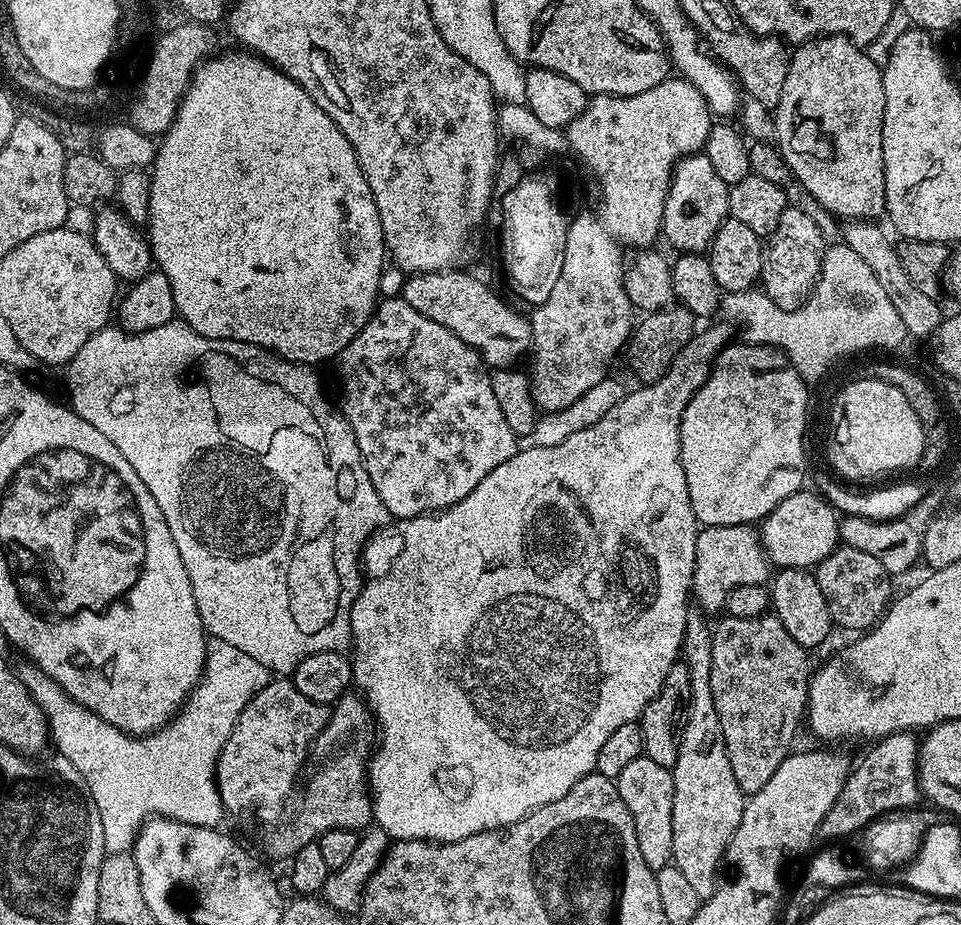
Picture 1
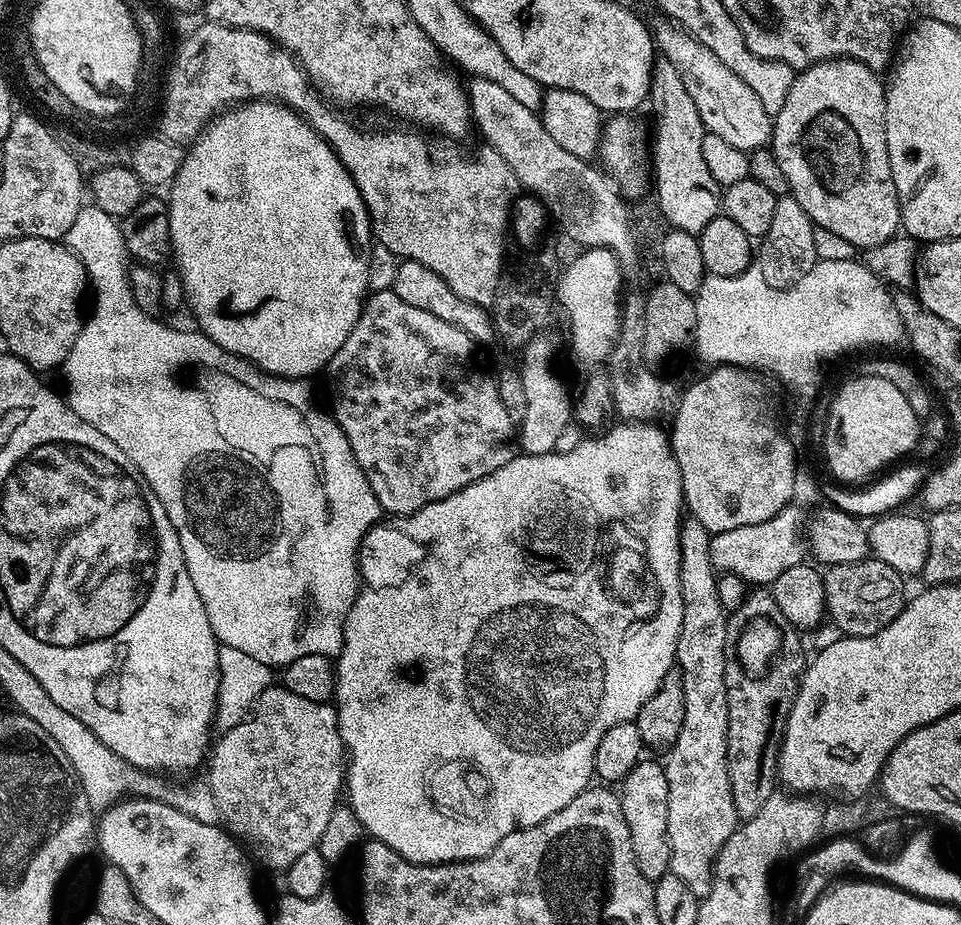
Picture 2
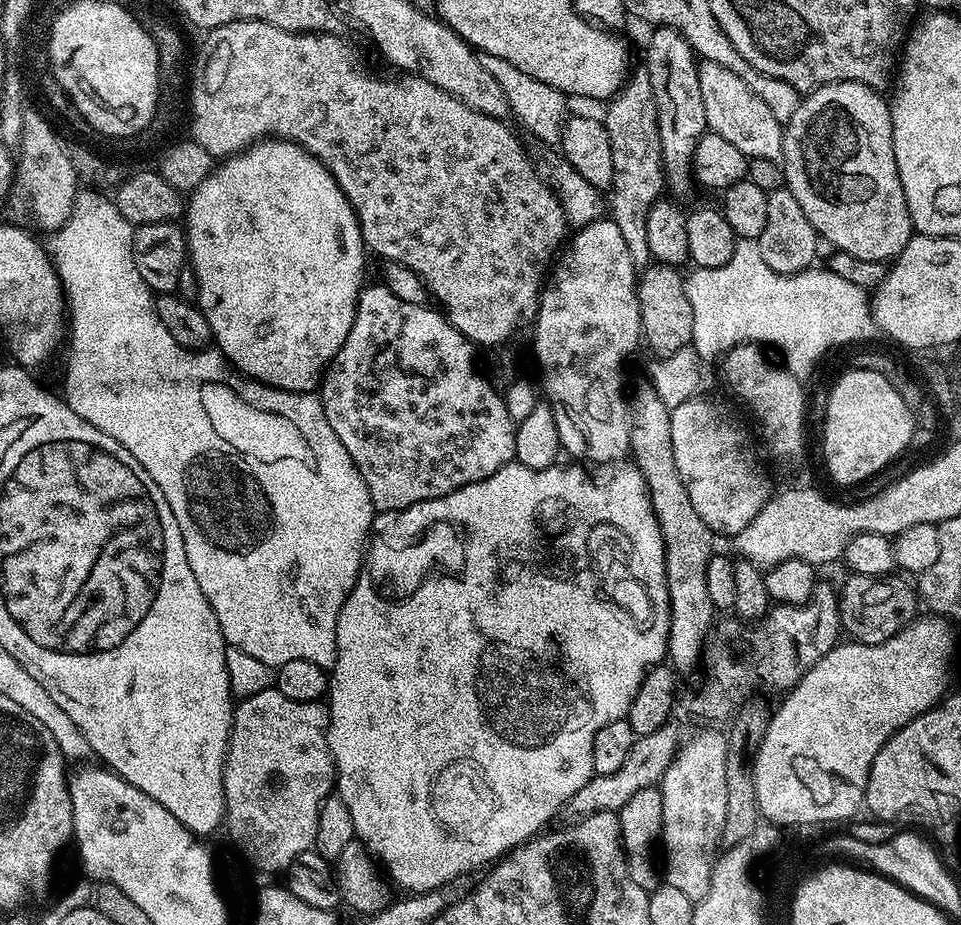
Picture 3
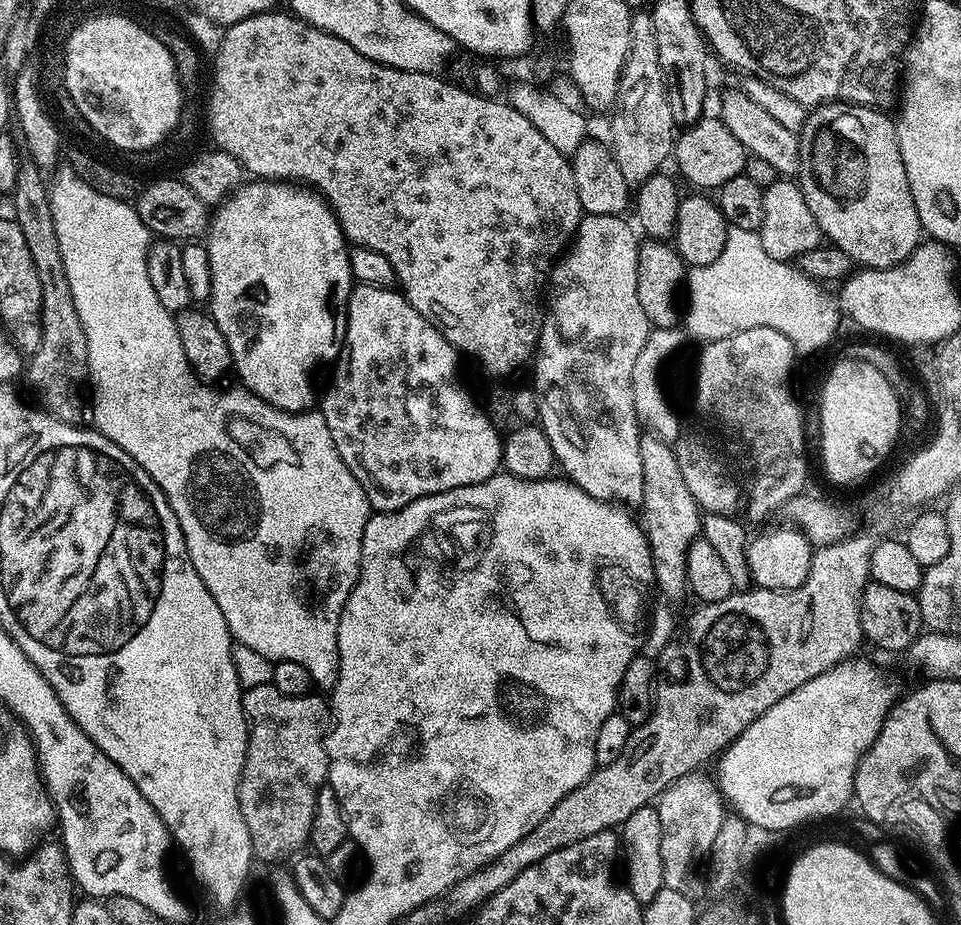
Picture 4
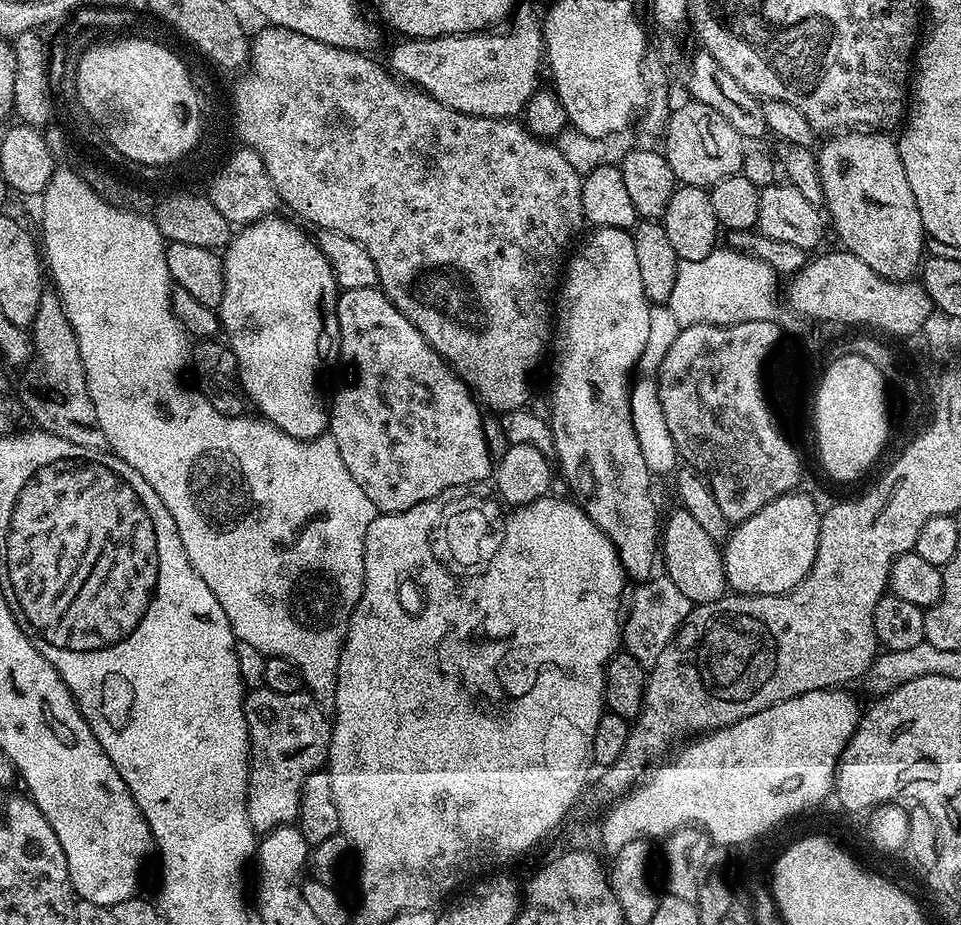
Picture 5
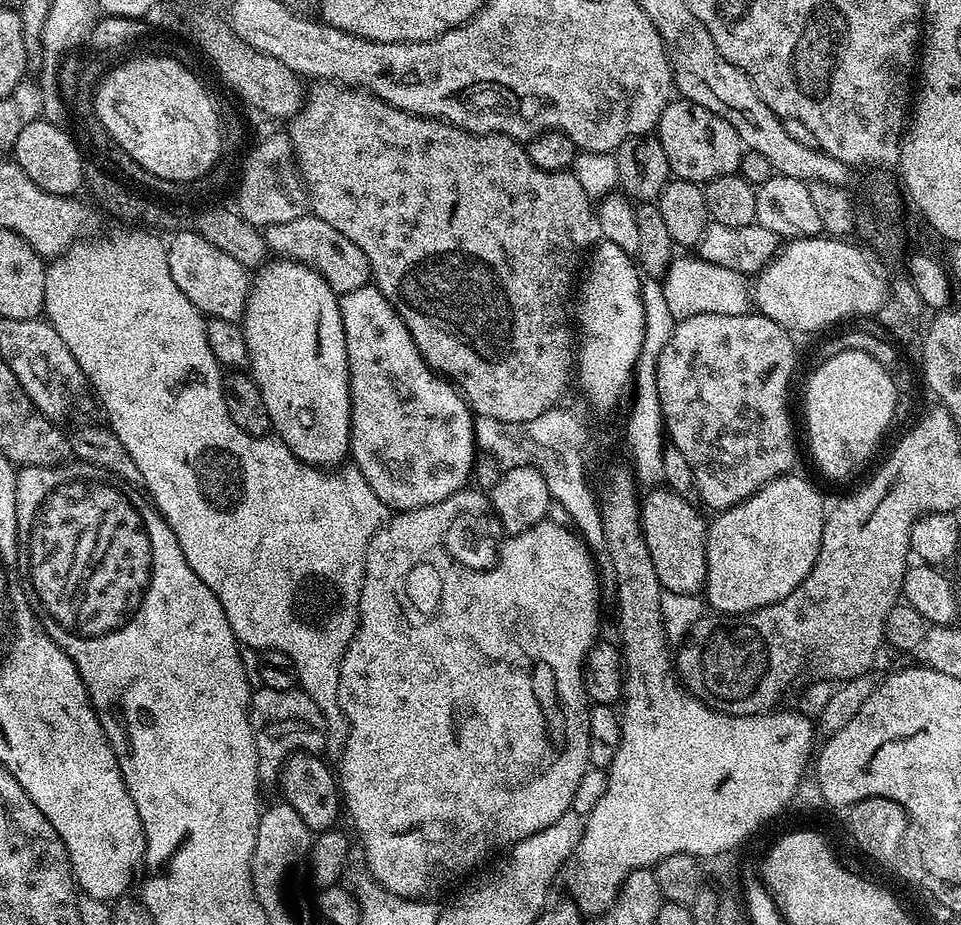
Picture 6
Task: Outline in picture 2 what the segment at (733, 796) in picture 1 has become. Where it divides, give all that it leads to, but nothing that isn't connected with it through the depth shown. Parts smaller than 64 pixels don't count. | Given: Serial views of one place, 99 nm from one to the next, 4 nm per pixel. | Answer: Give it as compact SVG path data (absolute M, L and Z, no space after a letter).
M691 518L685 519L680 525L680 585L682 586L682 630L678 634L678 650L676 651L675 667L680 669L682 674L682 694L684 695L684 717L682 718L682 730L678 738L672 743L670 751L667 753L668 760L664 764L666 770L666 782L670 782L670 815L666 818L666 830L668 831L668 841L672 849L670 850L670 870L691 892L698 897L706 897L712 889L712 871L716 865L718 854L722 846L726 846L726 838L734 834L738 826L738 817L734 810L734 798L730 794L730 774L728 773L728 755L726 754L726 742L728 741L728 707L726 706L726 626L728 625L729 613L724 611L722 602L718 602L718 590L716 589L717 570L712 565L710 558L710 542L712 536L702 526L702 522Z

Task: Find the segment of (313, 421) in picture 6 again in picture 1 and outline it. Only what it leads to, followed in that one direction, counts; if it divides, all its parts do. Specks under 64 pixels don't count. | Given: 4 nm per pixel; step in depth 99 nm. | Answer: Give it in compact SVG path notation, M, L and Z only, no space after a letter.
M236 50L240 52L224 52L213 55L211 58L205 59L192 74L192 80L188 84L187 90L184 92L183 98L180 100L180 109L177 110L176 116L172 120L172 125L168 127L162 139L159 141L156 158L152 161L149 200L149 214L146 223L146 235L148 237L148 245L152 247L152 259L155 267L162 274L166 274L167 280L170 282L170 290L174 290L174 306L176 307L179 319L185 324L189 324L198 334L202 334L206 338L218 338L219 340L237 340L238 342L250 342L257 344L259 348L267 348L268 351L283 356L285 360L295 360L298 364L307 364L309 366L317 366L323 360L329 362L335 361L340 355L340 351L351 342L358 334L358 330L362 330L362 326L366 326L368 319L372 317L372 311L376 309L380 292L380 275L384 272L384 260L386 264L386 249L384 246L384 235L382 234L382 222L378 218L378 206L374 202L374 198L370 194L370 186L368 180L362 174L358 158L354 154L354 150L350 146L350 142L346 138L346 134L342 134L342 130L338 130L338 126L330 118L330 114L326 114L326 110L322 110L322 106L318 106L318 102L314 102L314 98L303 88L298 82L294 82L285 72L278 68L273 68L267 60L253 54L248 50Z

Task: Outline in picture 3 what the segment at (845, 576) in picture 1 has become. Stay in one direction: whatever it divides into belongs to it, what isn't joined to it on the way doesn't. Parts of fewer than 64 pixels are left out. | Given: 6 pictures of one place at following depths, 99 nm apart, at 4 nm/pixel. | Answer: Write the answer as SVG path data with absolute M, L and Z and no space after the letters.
M849 575L848 580L840 586L839 610L840 622L843 631L855 643L864 645L880 645L888 641L894 634L901 632L912 623L917 615L918 596L915 589L904 582L903 577L897 576L876 577L870 575Z

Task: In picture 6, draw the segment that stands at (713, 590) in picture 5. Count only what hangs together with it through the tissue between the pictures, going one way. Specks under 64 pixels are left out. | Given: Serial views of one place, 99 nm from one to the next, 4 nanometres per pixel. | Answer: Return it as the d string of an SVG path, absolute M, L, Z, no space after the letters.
M656 486L642 500L640 524L664 592L695 596L706 582L706 538L708 524L700 517L701 509L667 486Z

